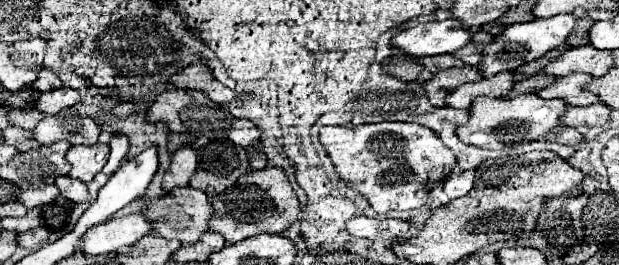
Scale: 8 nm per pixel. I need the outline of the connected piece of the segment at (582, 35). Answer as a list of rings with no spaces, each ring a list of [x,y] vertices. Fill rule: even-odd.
[[[583,16],[575,22],[575,28],[571,30],[571,36],[567,38],[567,44],[569,46],[583,46],[589,42],[589,36],[587,36],[587,28],[591,28],[593,20],[589,16]]]

